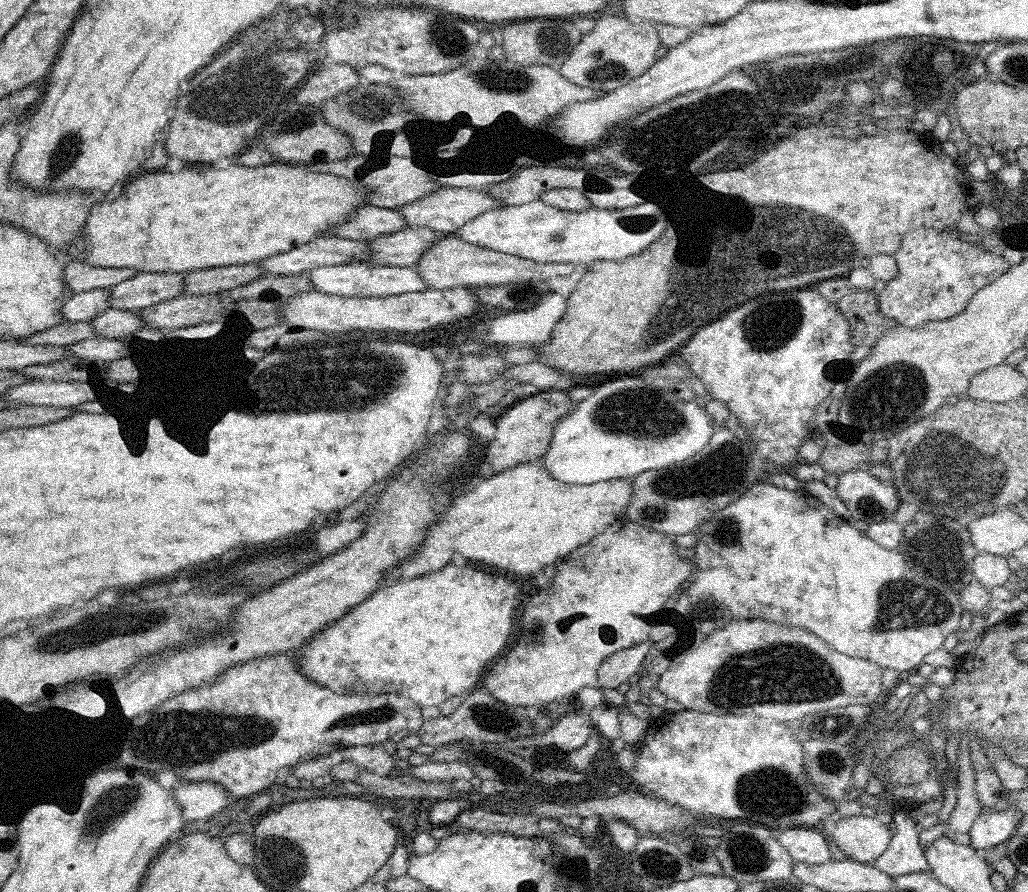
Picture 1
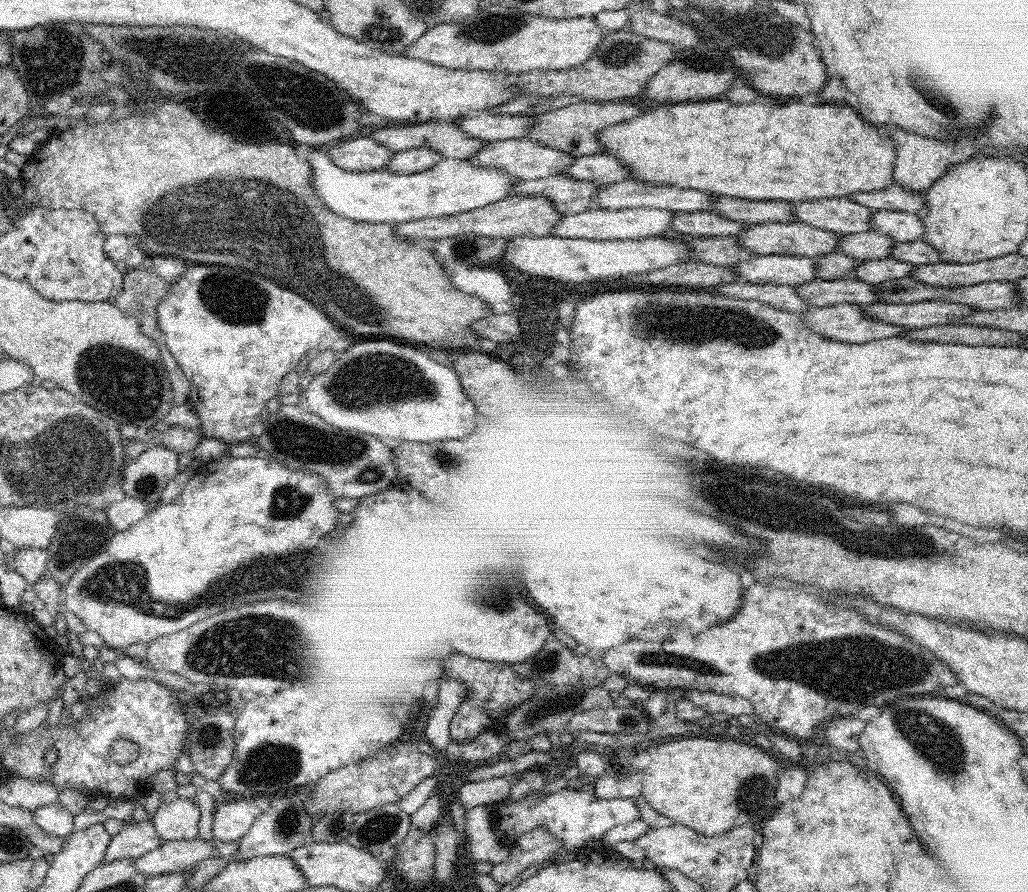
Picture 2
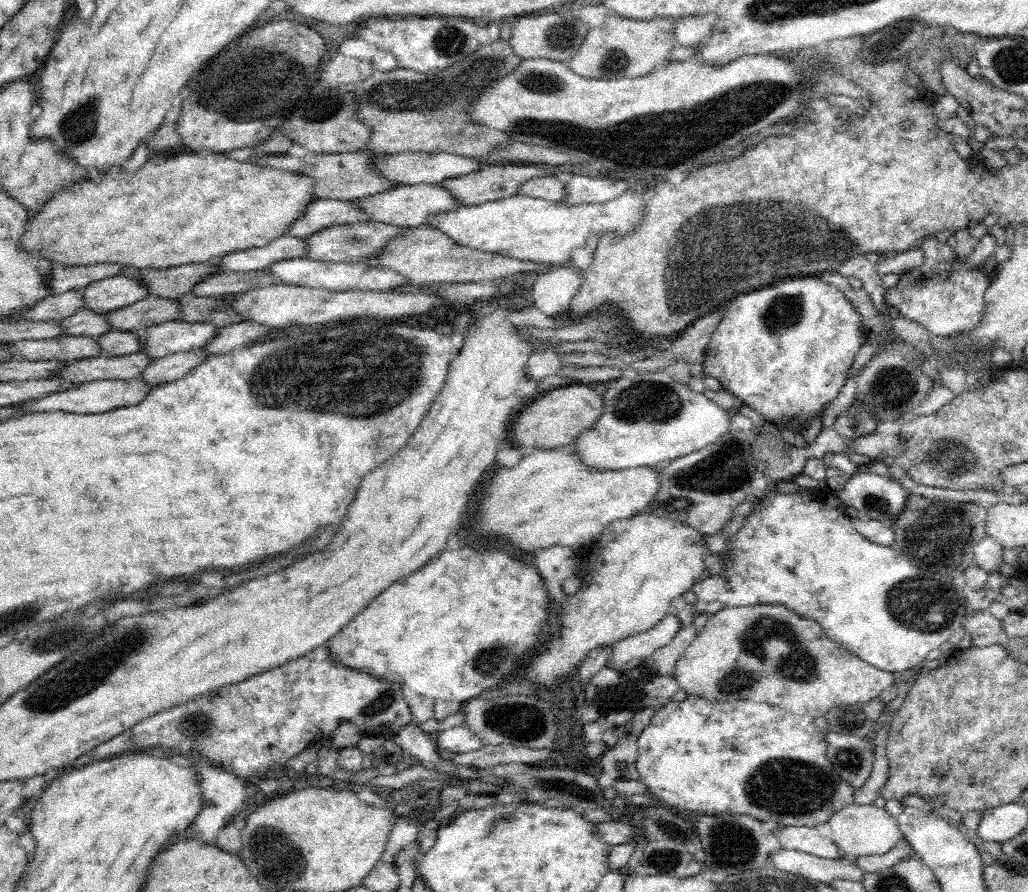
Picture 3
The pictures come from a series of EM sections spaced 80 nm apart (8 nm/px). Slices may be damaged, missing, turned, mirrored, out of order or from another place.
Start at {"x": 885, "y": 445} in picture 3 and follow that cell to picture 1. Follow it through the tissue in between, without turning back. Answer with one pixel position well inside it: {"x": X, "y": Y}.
{"x": 841, "y": 460}

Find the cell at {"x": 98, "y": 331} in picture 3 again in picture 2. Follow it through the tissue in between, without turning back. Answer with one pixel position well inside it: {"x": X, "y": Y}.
{"x": 871, "y": 245}

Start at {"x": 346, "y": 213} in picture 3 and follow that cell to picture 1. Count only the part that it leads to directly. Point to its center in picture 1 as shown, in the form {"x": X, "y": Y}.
{"x": 372, "y": 222}

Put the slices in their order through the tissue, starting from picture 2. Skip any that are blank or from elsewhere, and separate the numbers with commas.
2, 1, 3

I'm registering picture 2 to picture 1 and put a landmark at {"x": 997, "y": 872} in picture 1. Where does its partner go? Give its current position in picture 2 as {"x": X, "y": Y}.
{"x": 43, "y": 857}

